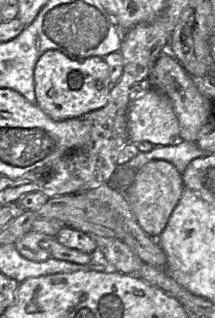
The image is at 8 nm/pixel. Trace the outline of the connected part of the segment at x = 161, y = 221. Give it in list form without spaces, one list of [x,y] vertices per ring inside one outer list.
[[[151,160],[135,172],[133,182],[124,194],[139,225],[148,235],[157,239],[178,204],[183,189],[182,174],[173,164],[166,160]]]

